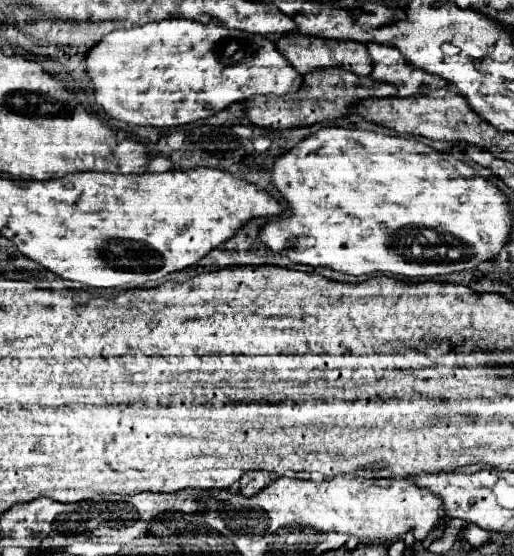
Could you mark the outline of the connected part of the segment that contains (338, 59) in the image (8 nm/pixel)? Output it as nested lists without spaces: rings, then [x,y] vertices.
[[[290,34],[284,36],[276,42],[278,50],[282,56],[286,56],[290,60],[290,64],[300,72],[300,74],[308,74],[310,70],[316,68],[344,68],[350,70],[358,76],[370,76],[372,72],[372,58],[366,50],[366,44],[362,42],[354,42],[354,40],[326,40],[326,38],[316,38],[316,36],[304,36],[304,34]]]

